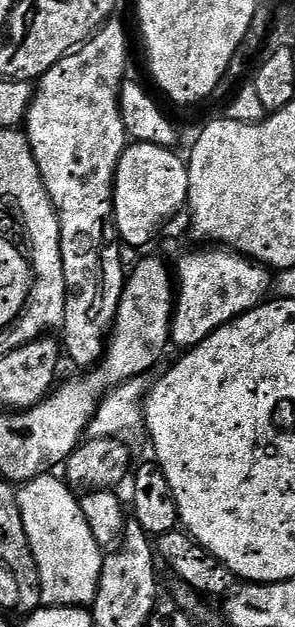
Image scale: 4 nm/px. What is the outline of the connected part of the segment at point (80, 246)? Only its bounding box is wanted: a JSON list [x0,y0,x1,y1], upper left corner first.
[23,19,129,371]

